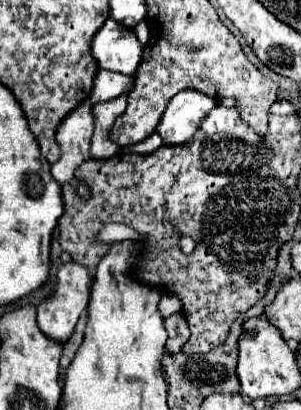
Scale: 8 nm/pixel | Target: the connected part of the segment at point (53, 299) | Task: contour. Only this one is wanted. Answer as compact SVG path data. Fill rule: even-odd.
M64 262L60 268L58 268L58 274L56 274L56 286L54 286L54 292L50 298L44 298L38 306L38 326L40 330L54 338L54 340L60 340L60 342L66 342L70 338L70 334L74 332L74 326L82 314L82 310L86 308L88 304L88 298L90 298L90 290L88 290L88 282L90 282L90 272L88 268L84 268L82 264L78 262Z

